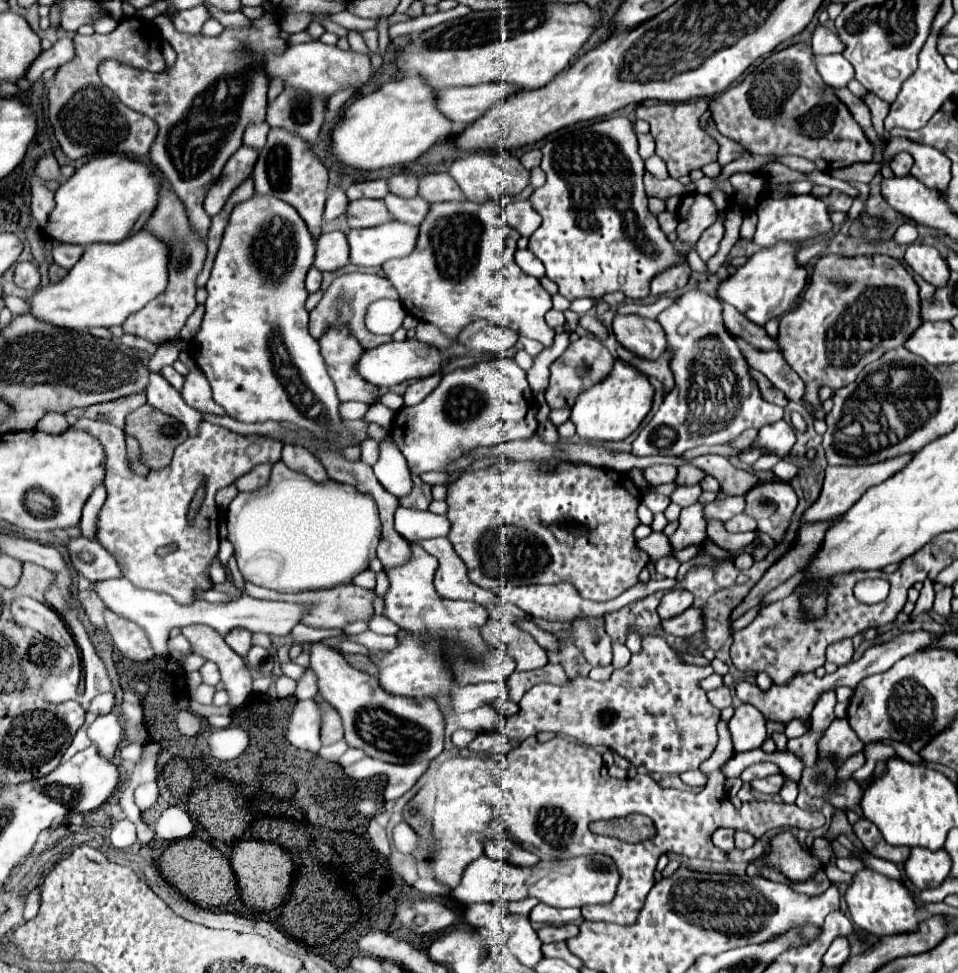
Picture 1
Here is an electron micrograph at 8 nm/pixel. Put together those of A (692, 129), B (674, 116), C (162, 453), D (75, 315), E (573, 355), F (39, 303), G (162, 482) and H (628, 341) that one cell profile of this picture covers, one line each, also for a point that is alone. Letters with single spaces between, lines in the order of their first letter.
A B
C
D F
E
G
H

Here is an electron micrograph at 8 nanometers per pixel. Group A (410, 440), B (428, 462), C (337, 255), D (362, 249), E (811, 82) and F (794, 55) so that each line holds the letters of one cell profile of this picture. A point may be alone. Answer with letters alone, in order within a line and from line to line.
A B
C
D
E F

